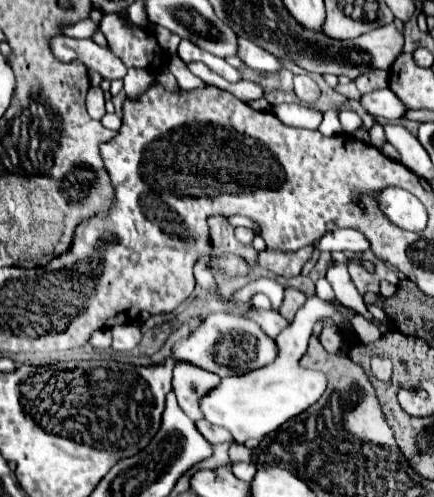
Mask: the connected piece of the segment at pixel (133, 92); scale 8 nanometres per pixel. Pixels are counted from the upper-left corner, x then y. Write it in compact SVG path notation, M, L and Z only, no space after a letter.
M129 70L127 76L123 78L123 82L125 82L127 96L137 98L141 92L145 92L155 82L155 76L145 70Z

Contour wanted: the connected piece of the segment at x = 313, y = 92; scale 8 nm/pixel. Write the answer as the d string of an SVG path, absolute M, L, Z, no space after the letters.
M307 74L295 76L293 84L295 84L295 94L299 96L301 102L313 104L319 98L319 86L317 86L317 82L311 76L307 76Z

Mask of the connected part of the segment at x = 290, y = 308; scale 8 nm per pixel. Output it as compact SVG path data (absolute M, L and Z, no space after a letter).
M287 288L285 290L285 318L293 318L295 312L305 304L305 294L295 290L295 288Z

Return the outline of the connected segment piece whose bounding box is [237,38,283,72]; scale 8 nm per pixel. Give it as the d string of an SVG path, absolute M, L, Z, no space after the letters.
M239 38L239 52L237 58L241 58L241 62L245 62L249 68L253 70L265 70L265 72L273 72L277 68L281 68L283 64L273 56L267 54L263 48L259 48L257 44L251 44L249 40L241 40Z

